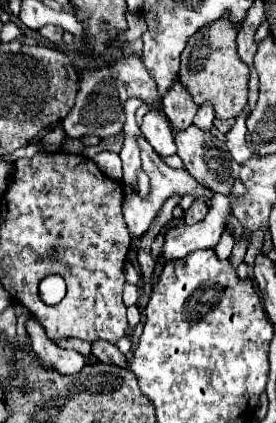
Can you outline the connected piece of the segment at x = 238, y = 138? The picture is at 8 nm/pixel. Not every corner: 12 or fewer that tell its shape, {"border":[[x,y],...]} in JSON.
{"border":[[244,110],[226,134],[228,150],[236,162],[246,162],[252,154],[244,142]]}

